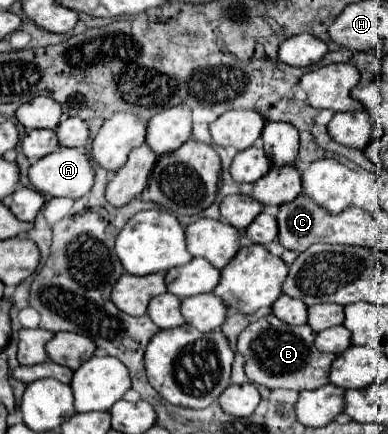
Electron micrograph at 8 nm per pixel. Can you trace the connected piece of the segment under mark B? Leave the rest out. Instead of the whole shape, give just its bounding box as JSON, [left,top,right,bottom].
[237,315,335,389]

